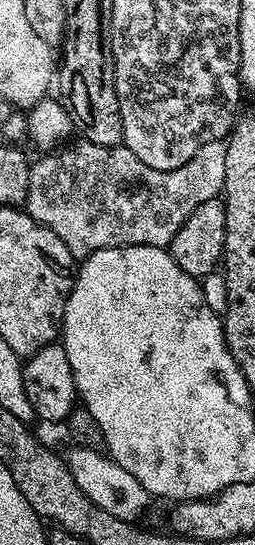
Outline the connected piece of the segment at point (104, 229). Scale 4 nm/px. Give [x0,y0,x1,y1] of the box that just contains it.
[24,141,224,257]

